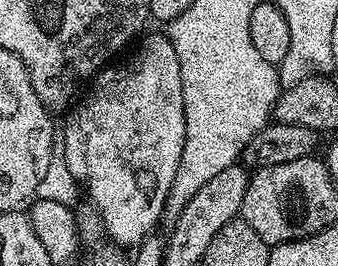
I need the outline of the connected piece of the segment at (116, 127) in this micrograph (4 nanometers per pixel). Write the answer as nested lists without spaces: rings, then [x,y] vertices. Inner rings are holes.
[[[168,34],[148,35],[136,44],[137,52],[130,59],[122,58],[117,61],[122,63],[106,65],[93,76],[85,104],[74,106],[68,112],[69,120],[63,124],[66,163],[71,176],[83,185],[86,192],[89,190],[88,202],[99,209],[103,225],[107,225],[107,233],[126,249],[136,248],[152,231],[158,230],[171,181],[175,181],[175,169],[179,169],[179,161],[183,157],[185,140],[179,56]]]

